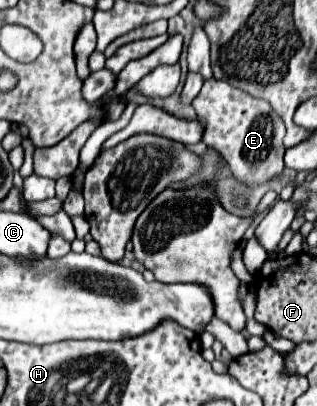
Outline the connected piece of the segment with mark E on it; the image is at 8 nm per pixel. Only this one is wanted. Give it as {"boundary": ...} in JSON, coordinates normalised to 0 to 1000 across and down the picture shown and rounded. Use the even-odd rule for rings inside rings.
{"boundary":[[[653,197],[609,246],[621,286],[647,305],[640,350],[685,369],[729,409],[741,438],[773,458],[804,458],[893,424],[893,335],[899,305],[861,281],[849,251],[798,241],[773,222],[748,222],[703,197]]]}

